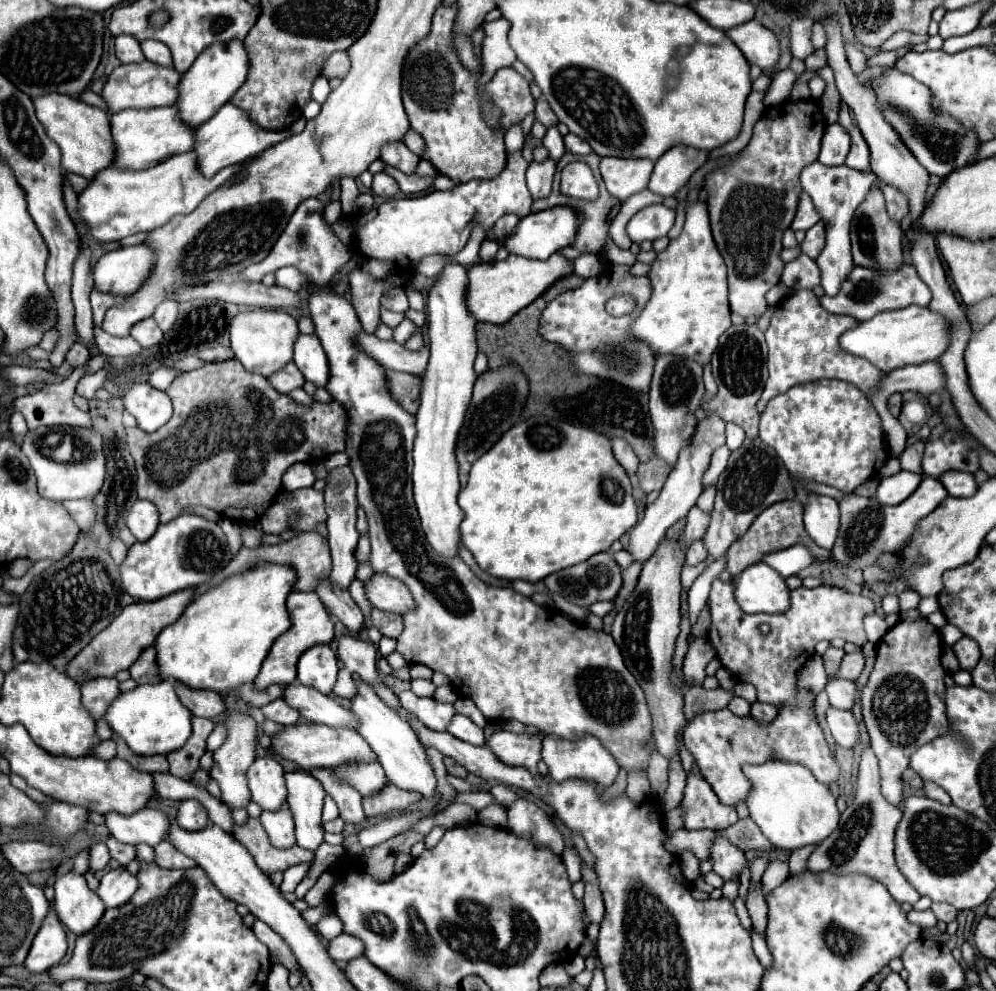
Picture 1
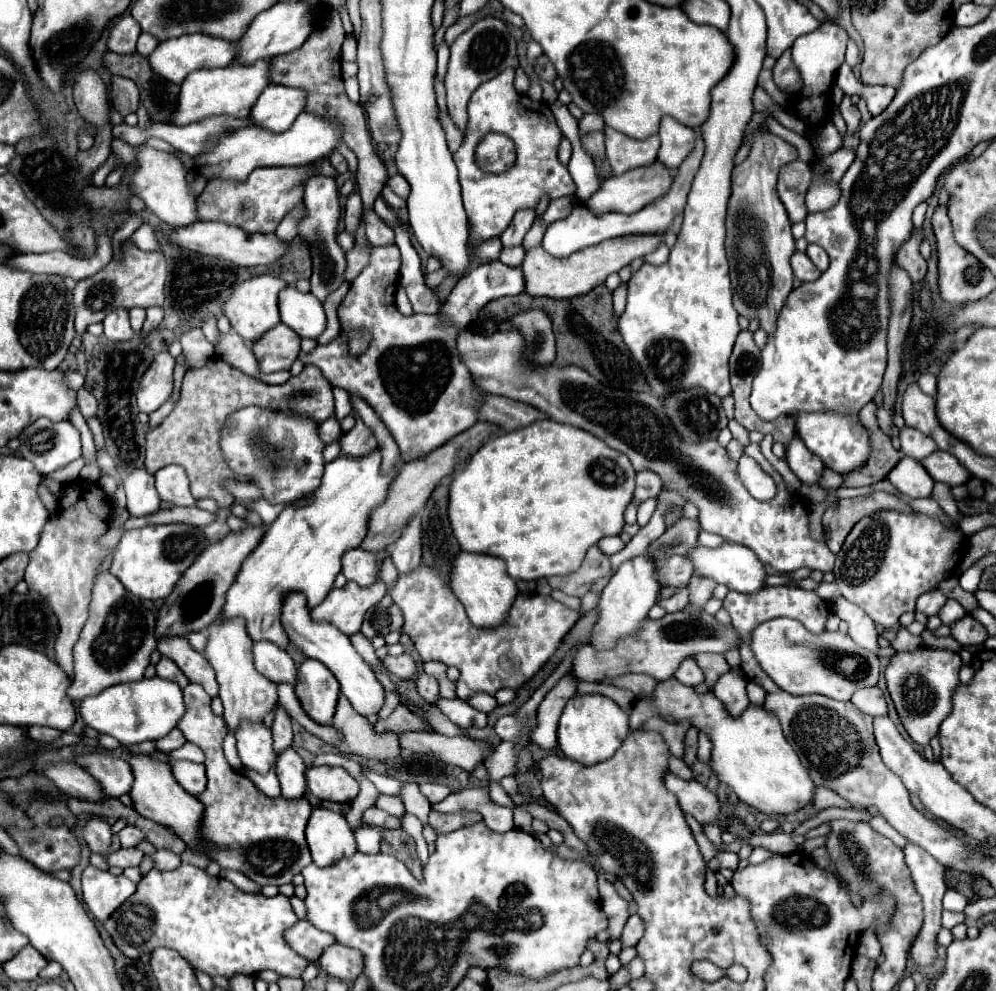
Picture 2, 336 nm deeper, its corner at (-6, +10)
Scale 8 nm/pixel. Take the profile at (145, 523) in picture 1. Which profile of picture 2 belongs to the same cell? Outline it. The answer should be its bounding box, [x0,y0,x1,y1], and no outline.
[125,469,161,517]

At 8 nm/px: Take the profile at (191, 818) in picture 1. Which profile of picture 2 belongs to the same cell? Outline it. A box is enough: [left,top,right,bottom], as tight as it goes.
[171,761,205,795]

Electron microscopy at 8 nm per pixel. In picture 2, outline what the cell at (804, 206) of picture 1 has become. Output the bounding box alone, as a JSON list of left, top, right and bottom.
[777,159,811,223]

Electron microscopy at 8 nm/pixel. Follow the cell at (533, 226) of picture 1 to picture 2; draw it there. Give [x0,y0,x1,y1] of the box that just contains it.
[583,161,677,215]

